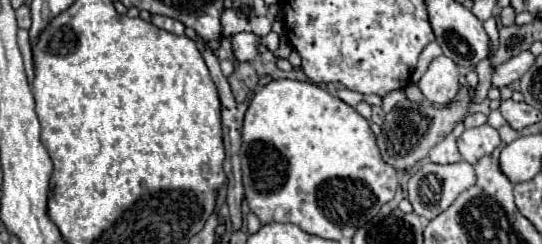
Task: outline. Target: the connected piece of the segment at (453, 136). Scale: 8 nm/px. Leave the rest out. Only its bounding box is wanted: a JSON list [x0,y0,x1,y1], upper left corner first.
[429,123,465,163]

